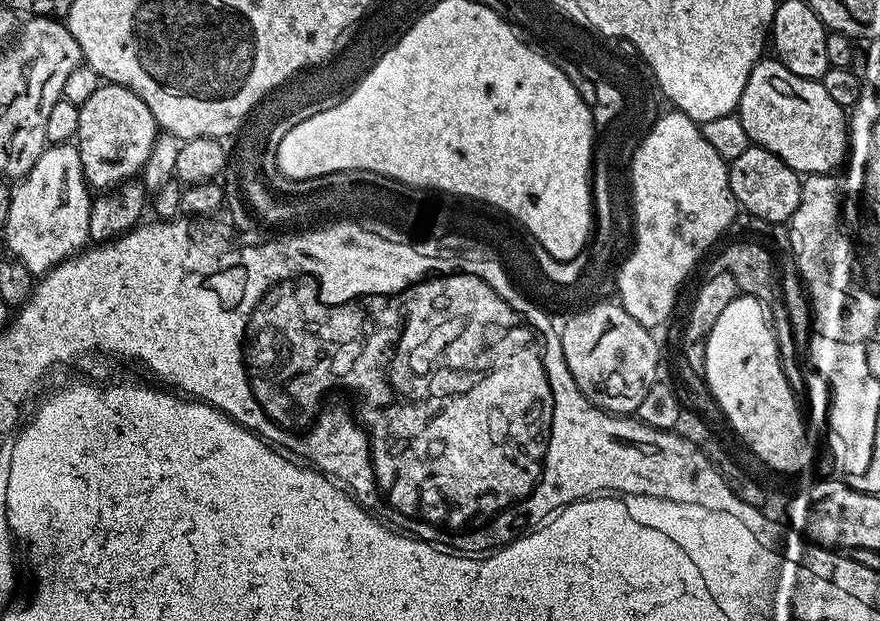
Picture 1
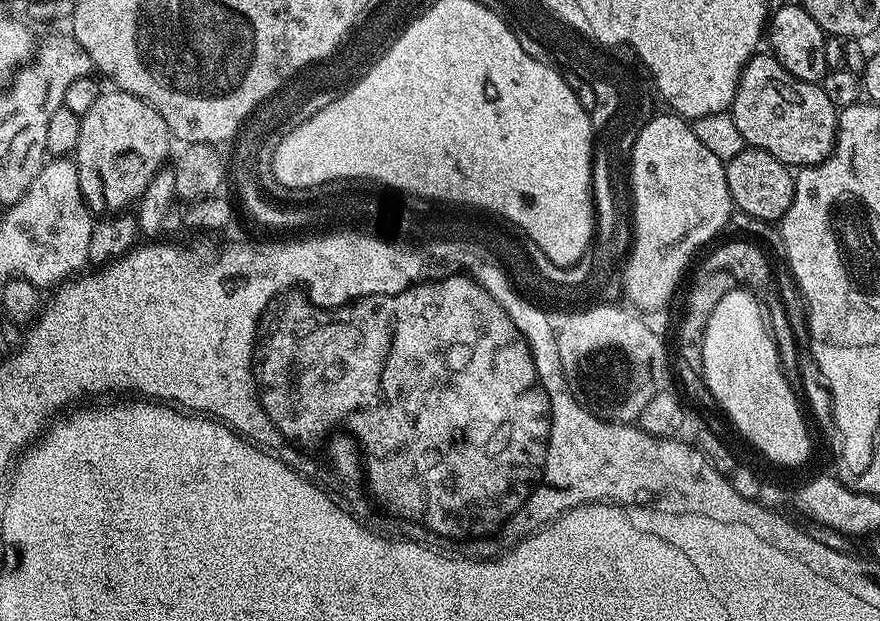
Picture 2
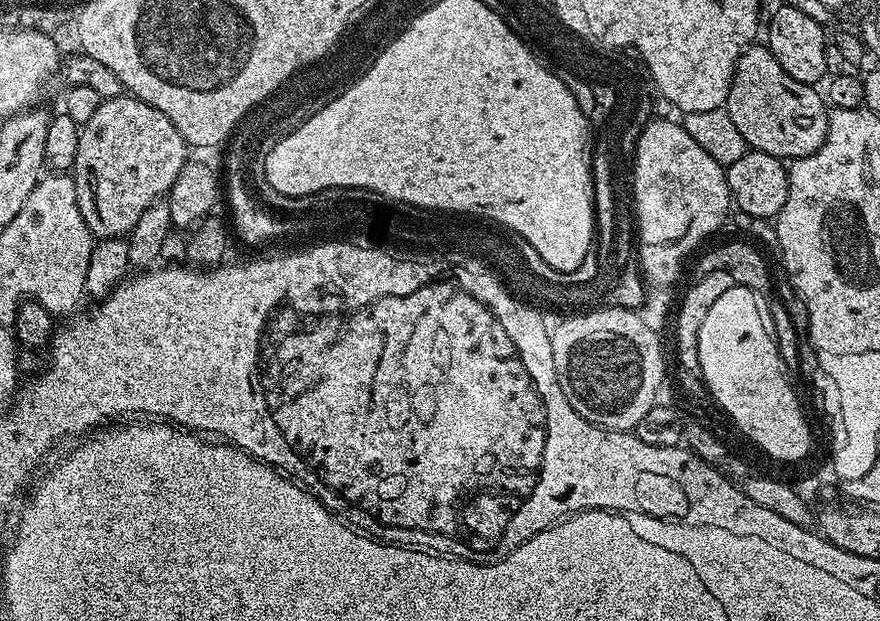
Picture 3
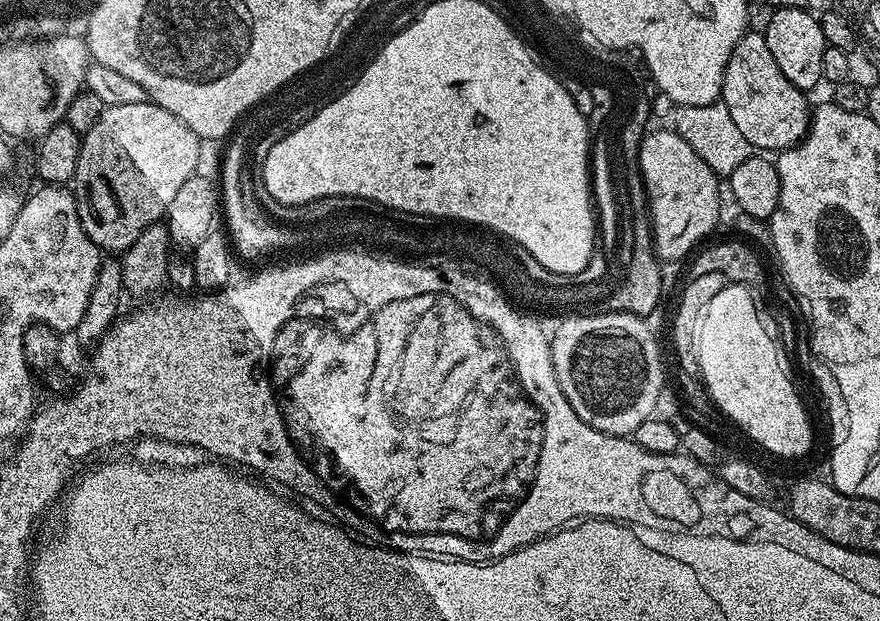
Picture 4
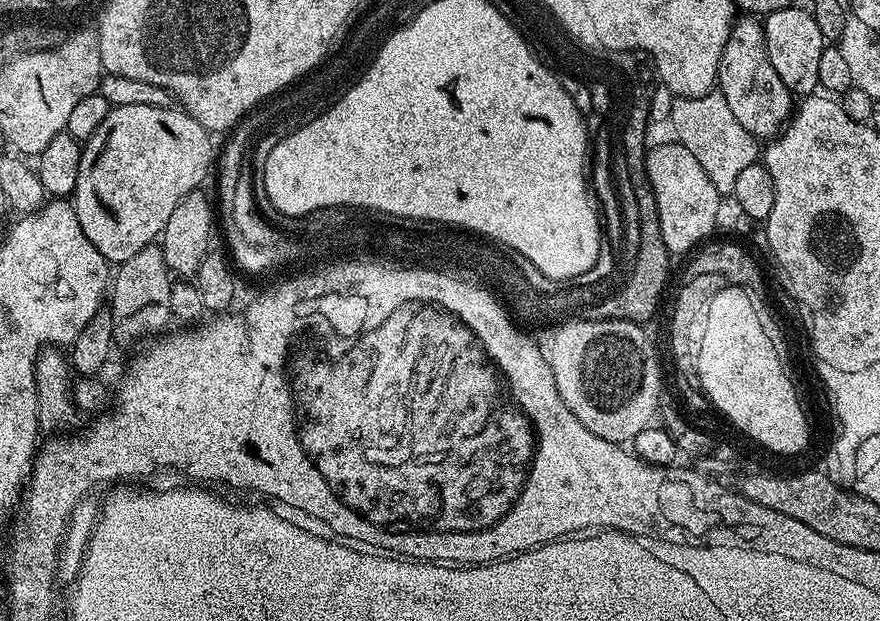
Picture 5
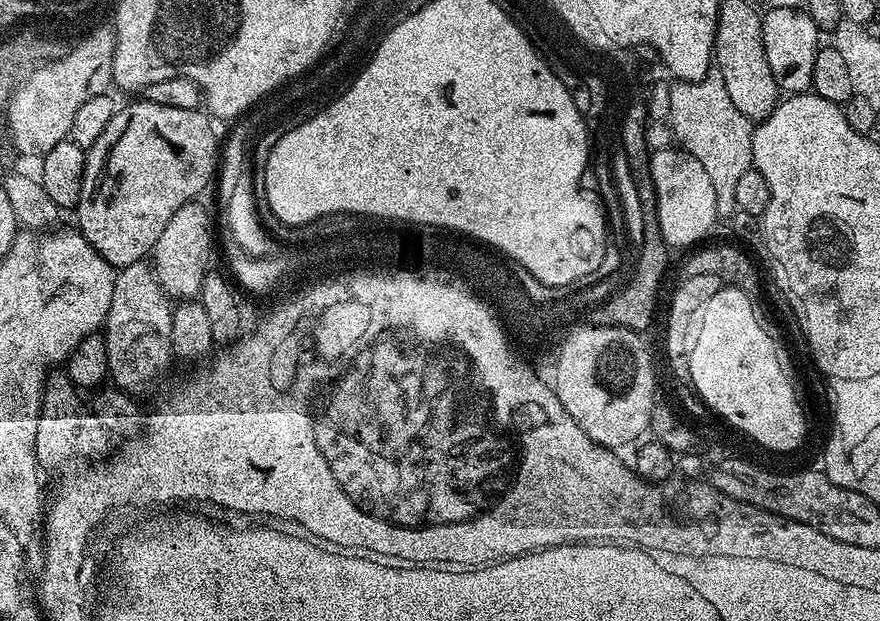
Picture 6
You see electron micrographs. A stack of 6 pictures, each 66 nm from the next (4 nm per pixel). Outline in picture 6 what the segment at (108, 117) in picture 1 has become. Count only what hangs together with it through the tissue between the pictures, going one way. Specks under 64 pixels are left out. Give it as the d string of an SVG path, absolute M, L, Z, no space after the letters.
M143 98L137 100L137 104L128 104L125 108L123 105L116 111L98 142L86 149L82 194L74 209L80 223L78 231L117 270L144 260L158 238L162 238L166 222L170 222L182 206L193 203L199 197L196 195L208 183L213 183L218 172L218 142L216 146L216 136L208 125L209 117L203 111L174 110L174 106L158 106Z

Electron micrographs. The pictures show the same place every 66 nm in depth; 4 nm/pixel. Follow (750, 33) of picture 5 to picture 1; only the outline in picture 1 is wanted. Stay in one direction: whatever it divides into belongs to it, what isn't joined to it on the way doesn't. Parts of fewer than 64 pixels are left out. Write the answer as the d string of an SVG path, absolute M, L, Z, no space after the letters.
M761 58L750 70L738 117L755 147L770 150L805 177L835 173L848 159L849 113L830 98L819 80L790 74L781 60Z

